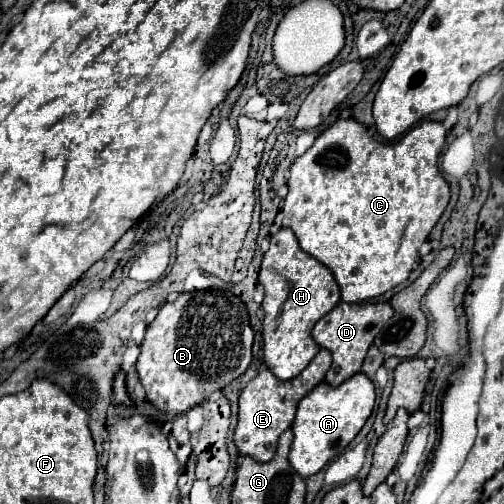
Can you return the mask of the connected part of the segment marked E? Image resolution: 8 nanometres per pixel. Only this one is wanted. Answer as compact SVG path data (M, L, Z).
M321 348L317 356L307 364L307 368L291 378L291 380L279 380L271 370L261 370L241 392L239 396L239 422L235 428L235 446L239 454L251 456L257 462L267 462L277 452L277 440L283 430L287 430L295 418L299 400L313 390L319 382L325 380L325 374L331 366L331 352Z

